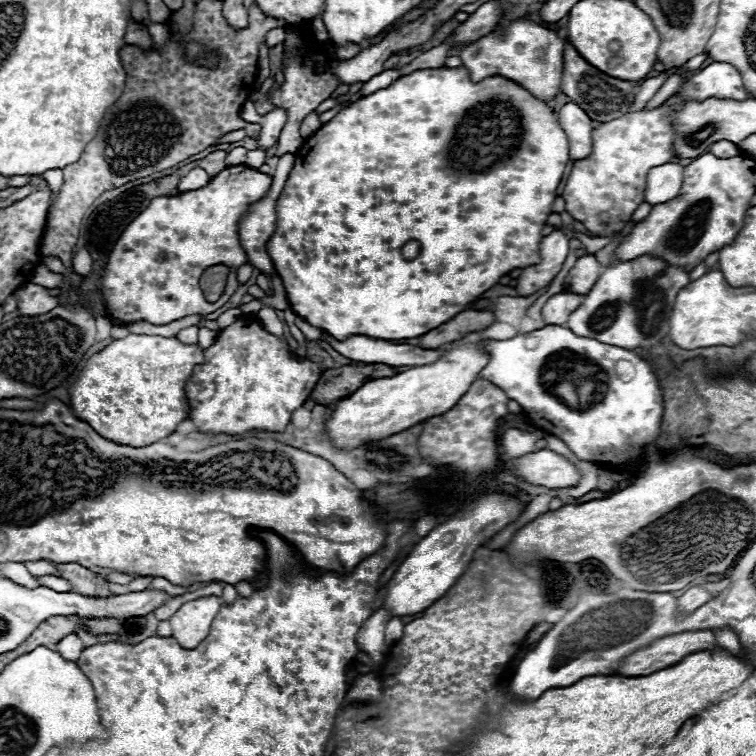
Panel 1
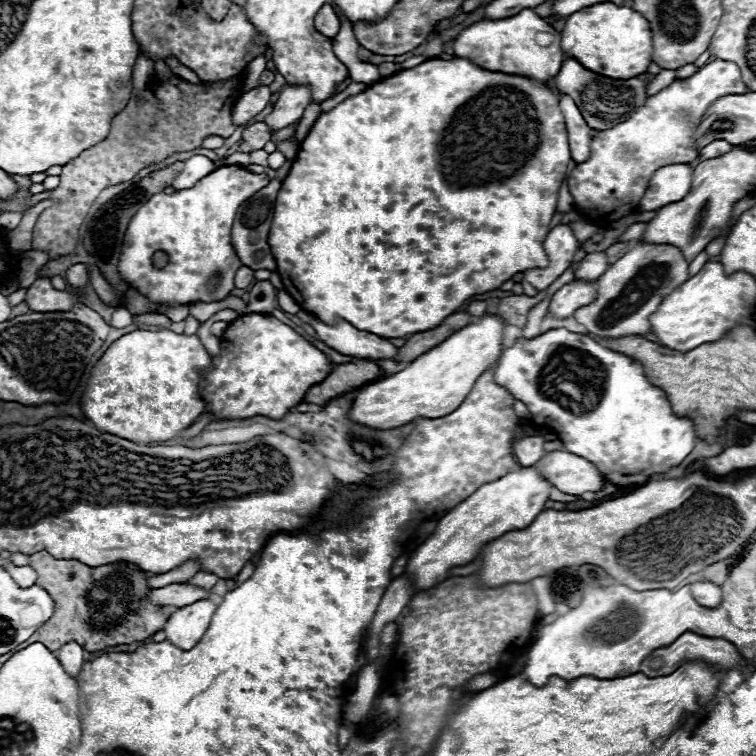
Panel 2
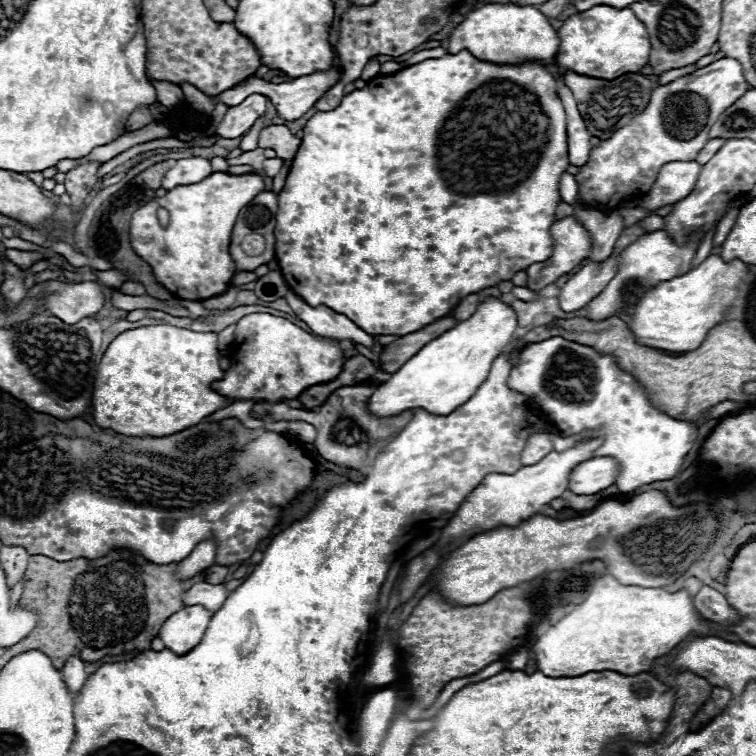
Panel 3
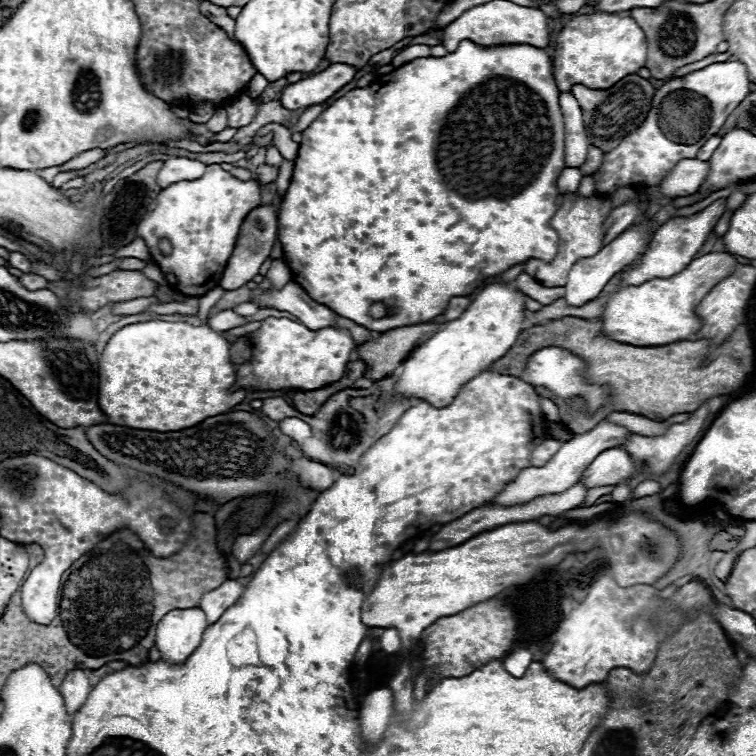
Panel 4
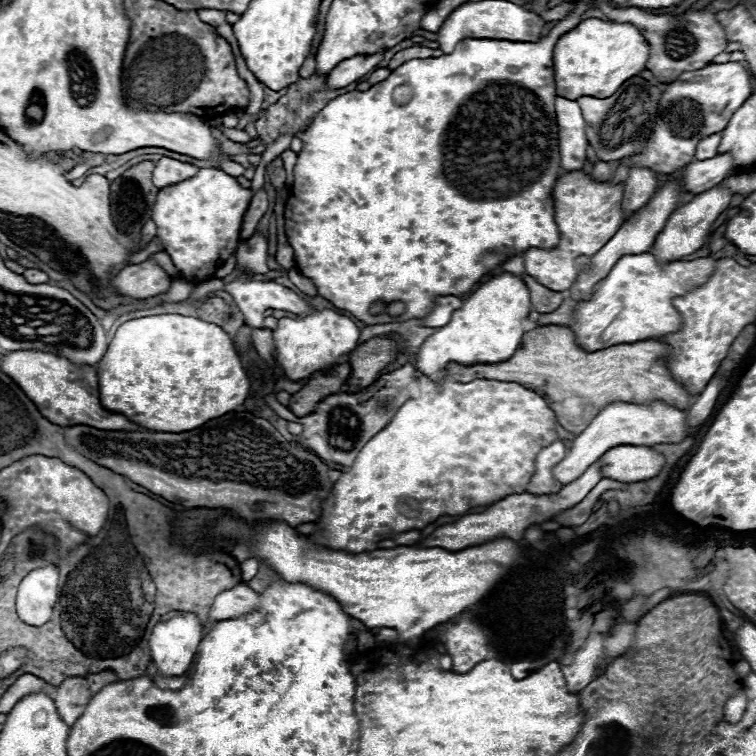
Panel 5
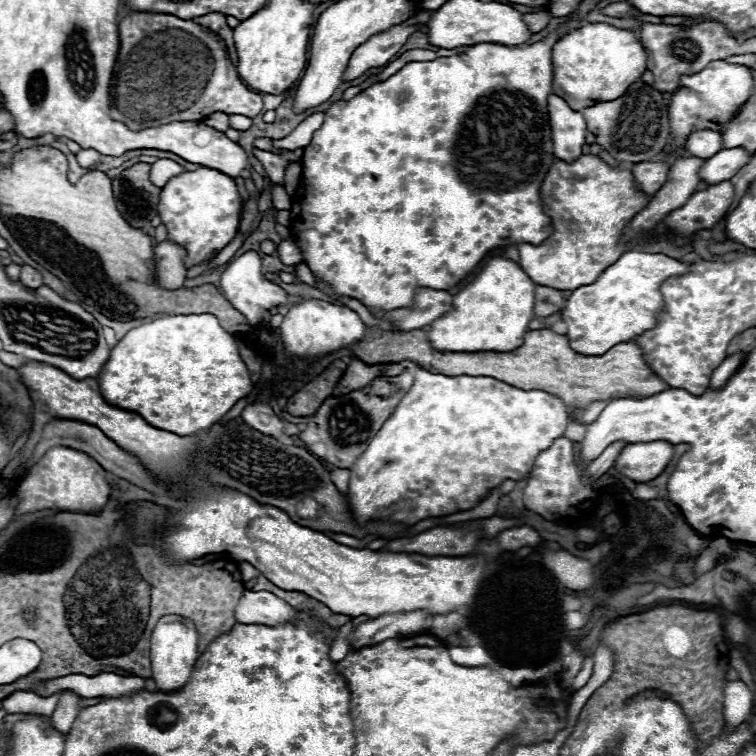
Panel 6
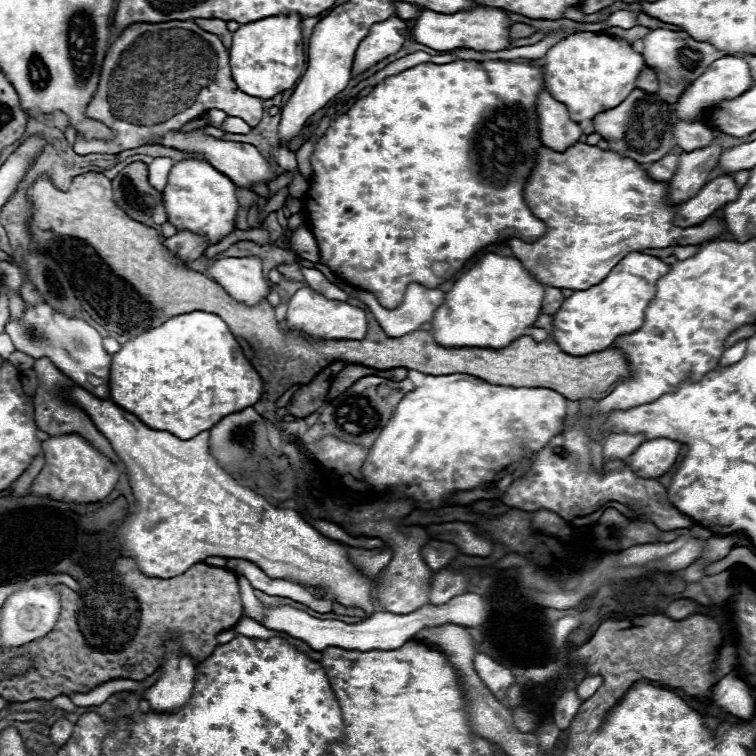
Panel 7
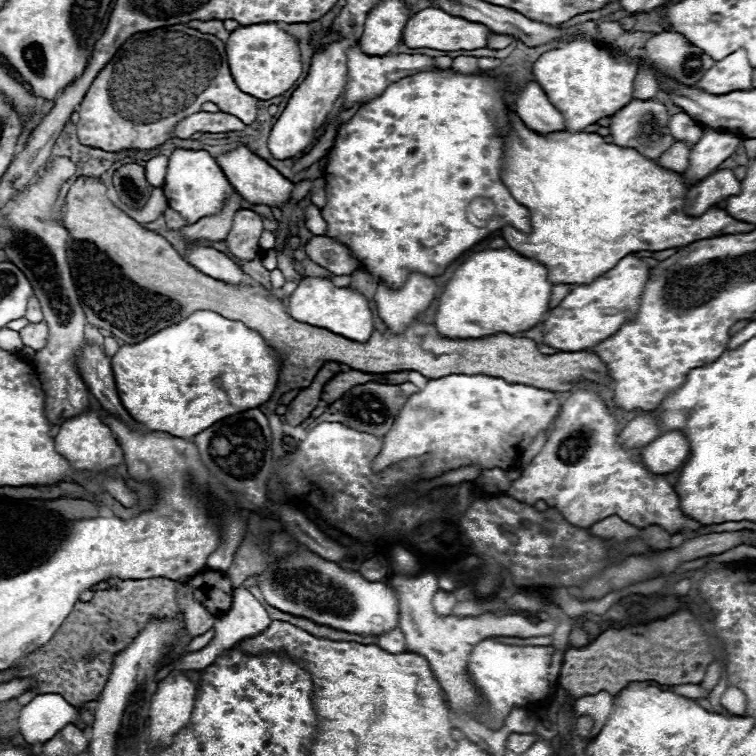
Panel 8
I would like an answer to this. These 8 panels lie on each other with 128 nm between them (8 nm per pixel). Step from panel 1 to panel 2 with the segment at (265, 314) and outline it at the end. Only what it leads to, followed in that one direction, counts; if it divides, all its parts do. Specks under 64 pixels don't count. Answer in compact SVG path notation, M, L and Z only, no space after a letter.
M264 280L256 282L250 290L250 300L248 300L248 310L250 312L266 312L270 314L276 308L276 290L274 286Z

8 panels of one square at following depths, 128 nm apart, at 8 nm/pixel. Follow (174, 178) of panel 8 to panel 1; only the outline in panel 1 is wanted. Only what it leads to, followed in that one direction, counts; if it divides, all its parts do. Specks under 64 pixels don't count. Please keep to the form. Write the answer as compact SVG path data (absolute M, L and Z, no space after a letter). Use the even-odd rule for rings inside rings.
M230 166L216 174L204 188L154 198L122 232L100 272L98 292L106 304L108 318L118 326L138 320L170 324L192 314L212 314L224 306L240 286L236 270L248 262L238 238L240 218L254 202L268 194L270 184L272 178L268 174L246 166ZM214 264L228 266L230 274L220 300L208 302L198 286L198 278Z

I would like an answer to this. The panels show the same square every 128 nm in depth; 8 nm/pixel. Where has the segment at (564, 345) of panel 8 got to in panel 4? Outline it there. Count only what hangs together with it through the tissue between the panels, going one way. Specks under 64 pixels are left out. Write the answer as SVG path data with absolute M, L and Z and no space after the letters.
M710 252L700 258L694 258L682 272L670 278L652 278L640 286L618 288L606 302L606 308L600 318L604 318L606 336L620 340L624 344L674 344L688 340L702 326L700 316L694 308L700 300L736 268L736 258L728 252Z

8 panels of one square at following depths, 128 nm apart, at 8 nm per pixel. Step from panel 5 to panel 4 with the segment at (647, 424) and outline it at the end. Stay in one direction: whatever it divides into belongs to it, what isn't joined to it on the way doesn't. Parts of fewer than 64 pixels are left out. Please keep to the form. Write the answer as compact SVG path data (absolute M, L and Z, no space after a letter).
M602 422L594 430L574 436L572 440L564 442L564 446L556 452L556 456L552 456L552 460L548 460L544 466L524 468L512 482L508 482L494 496L492 504L526 504L528 500L534 500L536 496L546 496L546 494L552 494L552 492L566 492L568 488L572 488L572 484L576 484L580 480L582 472L588 468L588 464L592 464L592 460L600 452L604 452L604 448L620 446L628 434L630 434L630 430L626 430L624 426L618 426L618 424L612 424L612 422Z

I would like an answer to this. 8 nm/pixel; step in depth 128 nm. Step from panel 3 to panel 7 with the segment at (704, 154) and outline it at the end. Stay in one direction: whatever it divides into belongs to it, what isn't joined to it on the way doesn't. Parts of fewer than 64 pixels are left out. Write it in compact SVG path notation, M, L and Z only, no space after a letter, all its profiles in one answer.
M678 122L674 128L674 136L678 140L678 146L684 152L692 152L696 148L706 148L716 140L716 130L700 124L700 122Z

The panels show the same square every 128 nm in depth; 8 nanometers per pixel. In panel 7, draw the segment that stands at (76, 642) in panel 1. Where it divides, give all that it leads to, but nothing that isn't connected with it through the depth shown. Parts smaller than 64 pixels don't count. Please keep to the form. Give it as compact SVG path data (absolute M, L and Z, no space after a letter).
M58 718L52 728L50 728L50 740L56 744L56 746L62 746L68 742L68 738L72 736L72 722L68 718Z

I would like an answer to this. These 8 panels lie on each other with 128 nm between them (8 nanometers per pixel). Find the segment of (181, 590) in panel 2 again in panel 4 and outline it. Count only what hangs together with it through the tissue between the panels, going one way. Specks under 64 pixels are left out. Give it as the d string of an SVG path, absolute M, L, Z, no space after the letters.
M226 580L212 592L206 592L200 600L200 608L204 610L208 624L216 622L224 610L234 606L236 600L242 596L242 592L244 592L244 586L240 586L236 580Z

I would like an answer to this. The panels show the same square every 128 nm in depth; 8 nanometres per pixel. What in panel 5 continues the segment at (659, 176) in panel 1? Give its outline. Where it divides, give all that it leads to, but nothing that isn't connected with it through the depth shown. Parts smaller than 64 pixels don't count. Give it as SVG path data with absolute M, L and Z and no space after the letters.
M718 154L708 160L694 160L682 170L682 188L684 192L706 192L708 188L714 188L720 184L732 168L732 156L730 154Z

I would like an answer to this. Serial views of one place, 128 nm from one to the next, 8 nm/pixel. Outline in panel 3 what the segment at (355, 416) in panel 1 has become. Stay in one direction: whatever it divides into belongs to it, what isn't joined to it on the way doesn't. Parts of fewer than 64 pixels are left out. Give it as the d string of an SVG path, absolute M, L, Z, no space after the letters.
M488 298L478 306L474 316L462 320L452 330L428 342L398 372L394 372L388 382L380 384L370 396L368 410L372 416L396 416L396 412L416 408L436 412L438 416L454 412L486 380L492 362L508 348L510 340L514 338L516 326L516 312L508 304Z

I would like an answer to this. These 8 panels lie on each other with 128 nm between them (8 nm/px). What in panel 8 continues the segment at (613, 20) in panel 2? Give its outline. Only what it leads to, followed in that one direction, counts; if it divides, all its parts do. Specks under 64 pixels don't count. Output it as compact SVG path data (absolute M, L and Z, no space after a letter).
M592 40L564 42L560 48L544 52L534 64L536 82L544 88L550 102L564 114L568 132L582 132L600 118L612 116L632 100L632 84L638 64L620 50L598 46Z

